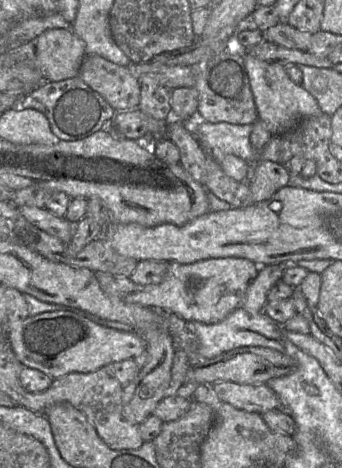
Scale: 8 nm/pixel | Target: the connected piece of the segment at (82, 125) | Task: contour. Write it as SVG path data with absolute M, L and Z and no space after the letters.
M79 76L52 82L43 82L39 87L21 98L24 109L35 109L49 121L52 133L60 141L76 141L107 128L117 113L96 91Z

